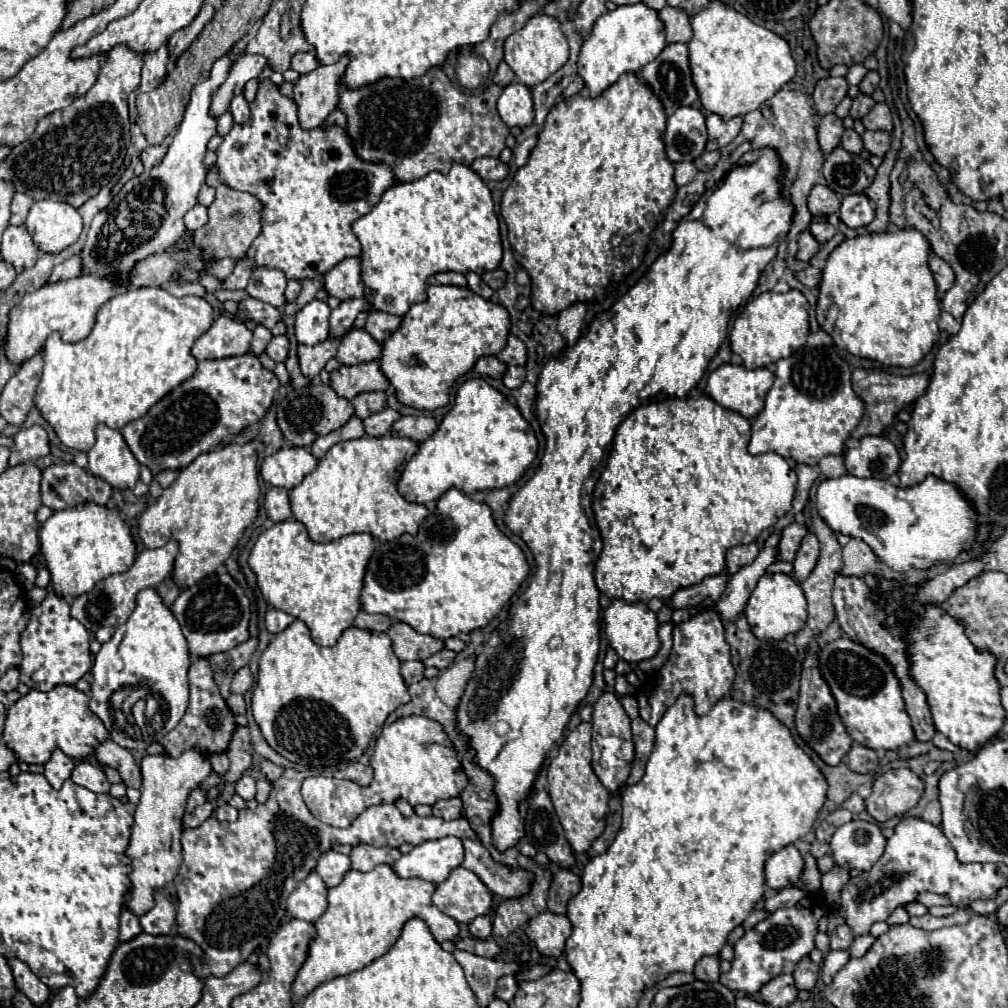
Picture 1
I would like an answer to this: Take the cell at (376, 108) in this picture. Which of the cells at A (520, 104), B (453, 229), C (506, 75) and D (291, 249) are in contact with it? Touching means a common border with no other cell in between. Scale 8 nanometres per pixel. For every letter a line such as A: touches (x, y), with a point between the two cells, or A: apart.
A: touches (498, 111)
B: touches (434, 170)
C: touches (496, 84)
D: touches (367, 161)

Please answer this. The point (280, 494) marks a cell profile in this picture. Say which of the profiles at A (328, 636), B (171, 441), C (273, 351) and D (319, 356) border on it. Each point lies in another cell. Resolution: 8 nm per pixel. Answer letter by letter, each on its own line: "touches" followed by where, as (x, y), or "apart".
A: touches (283, 520)
B: apart
C: apart
D: apart

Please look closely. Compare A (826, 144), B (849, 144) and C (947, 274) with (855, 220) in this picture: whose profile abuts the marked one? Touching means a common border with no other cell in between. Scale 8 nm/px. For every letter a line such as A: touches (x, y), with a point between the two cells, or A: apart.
A: apart
B: apart
C: apart

